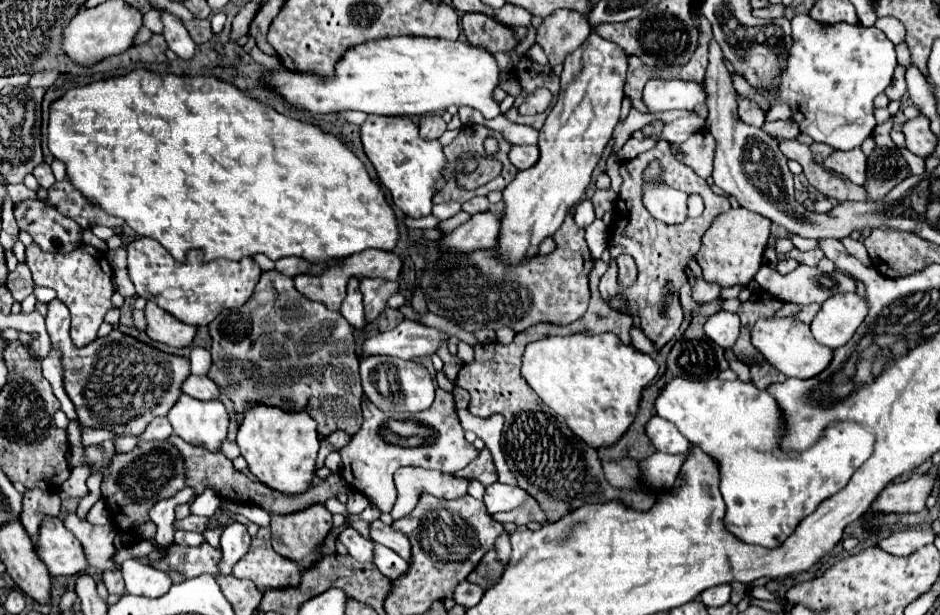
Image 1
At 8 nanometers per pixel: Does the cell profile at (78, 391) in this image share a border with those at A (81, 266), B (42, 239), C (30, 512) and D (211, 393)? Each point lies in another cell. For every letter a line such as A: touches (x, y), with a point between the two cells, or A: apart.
A: touches (69, 325)
B: apart
C: apart
D: touches (183, 383)

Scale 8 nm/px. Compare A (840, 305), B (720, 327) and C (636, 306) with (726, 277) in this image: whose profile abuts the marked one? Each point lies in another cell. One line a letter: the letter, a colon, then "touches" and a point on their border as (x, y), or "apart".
A: apart
B: apart
C: touches (707, 230)

